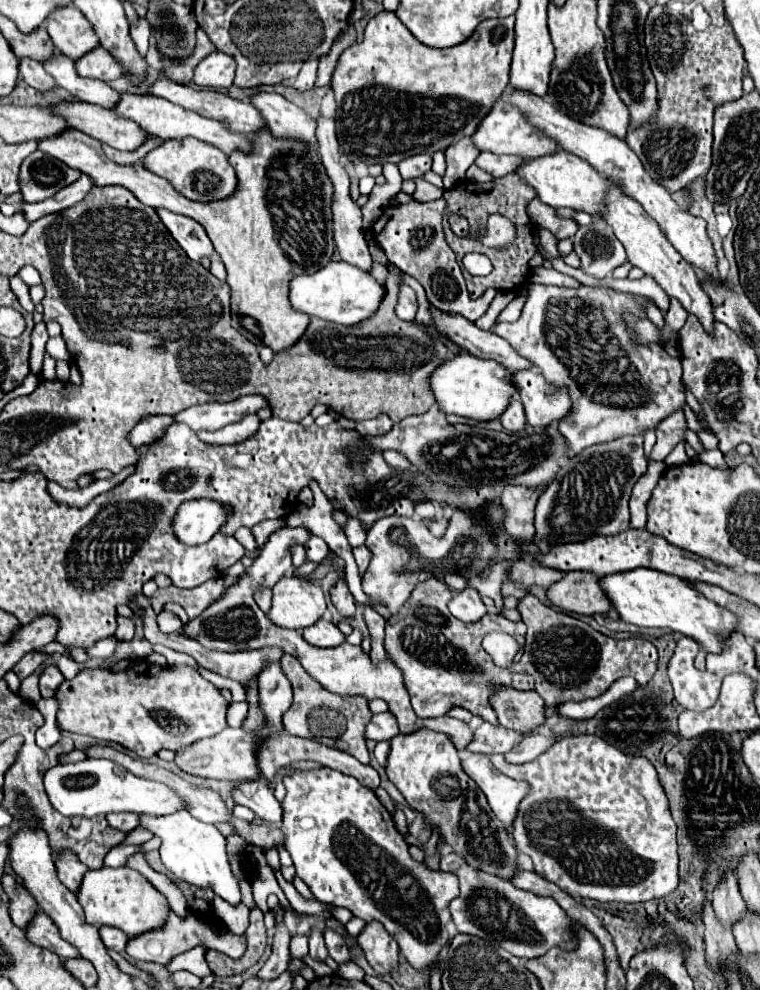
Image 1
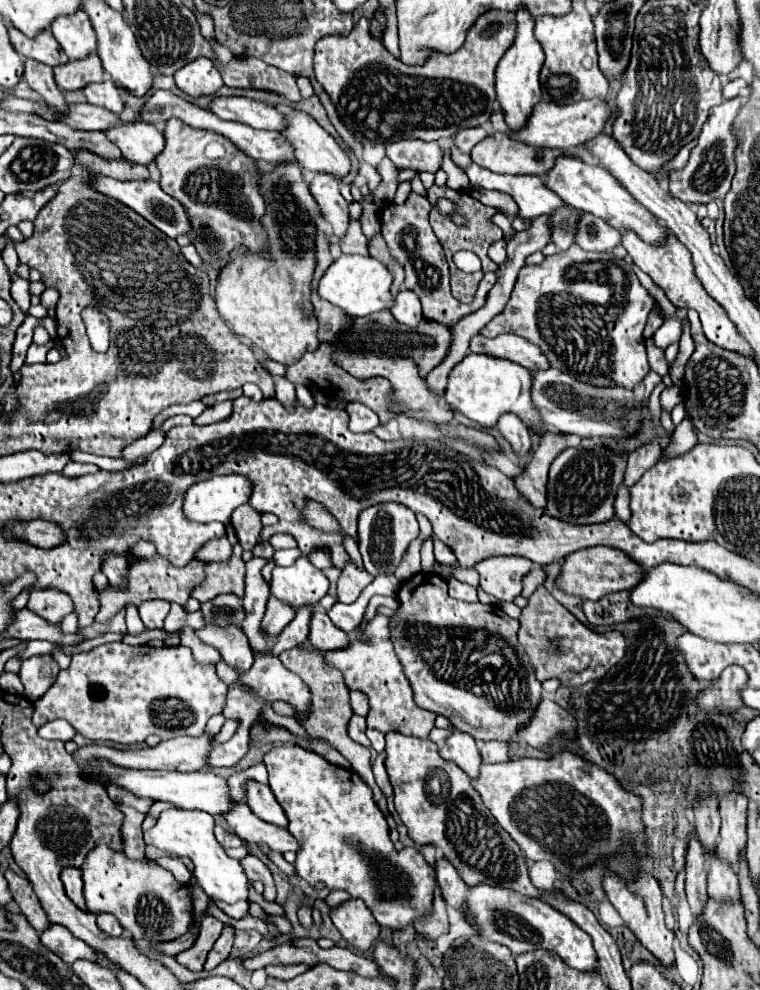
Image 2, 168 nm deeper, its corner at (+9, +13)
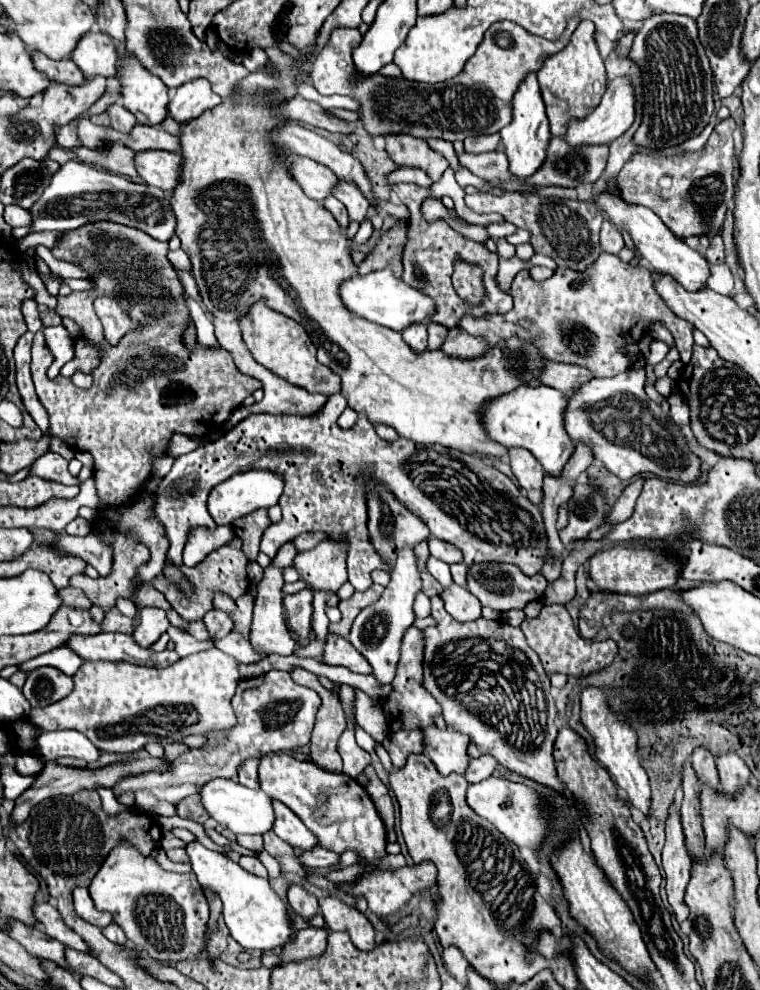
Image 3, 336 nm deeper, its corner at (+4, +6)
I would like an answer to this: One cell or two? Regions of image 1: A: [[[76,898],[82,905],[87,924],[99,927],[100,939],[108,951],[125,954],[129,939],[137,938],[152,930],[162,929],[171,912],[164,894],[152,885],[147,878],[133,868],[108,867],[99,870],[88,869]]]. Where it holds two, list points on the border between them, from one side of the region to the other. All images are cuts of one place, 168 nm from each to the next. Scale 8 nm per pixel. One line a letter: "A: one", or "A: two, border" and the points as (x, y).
A: two, border (99, 927), (101, 925), (118, 927), (129, 938)

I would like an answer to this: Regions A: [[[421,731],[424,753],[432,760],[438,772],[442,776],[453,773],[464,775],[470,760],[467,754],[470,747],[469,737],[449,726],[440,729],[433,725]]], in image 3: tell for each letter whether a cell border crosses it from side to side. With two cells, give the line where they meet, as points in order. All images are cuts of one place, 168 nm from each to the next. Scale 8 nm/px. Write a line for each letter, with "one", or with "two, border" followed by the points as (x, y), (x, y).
A: one

